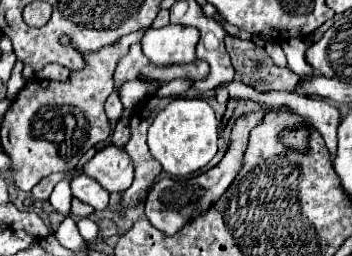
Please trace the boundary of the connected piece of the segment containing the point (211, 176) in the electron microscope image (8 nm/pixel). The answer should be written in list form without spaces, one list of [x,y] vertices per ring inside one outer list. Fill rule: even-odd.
[[[248,113],[244,117],[240,117],[232,129],[232,139],[230,139],[230,149],[226,151],[224,159],[212,167],[210,171],[204,171],[192,179],[180,179],[180,181],[174,181],[170,177],[164,177],[160,181],[156,181],[146,197],[146,217],[148,221],[160,229],[162,233],[166,235],[174,235],[180,227],[184,227],[196,213],[204,213],[208,211],[216,201],[218,197],[228,189],[228,185],[234,181],[236,173],[240,171],[242,167],[242,157],[244,157],[244,151],[246,151],[246,145],[248,145],[248,135],[250,131],[262,121],[262,115],[260,113]]]

